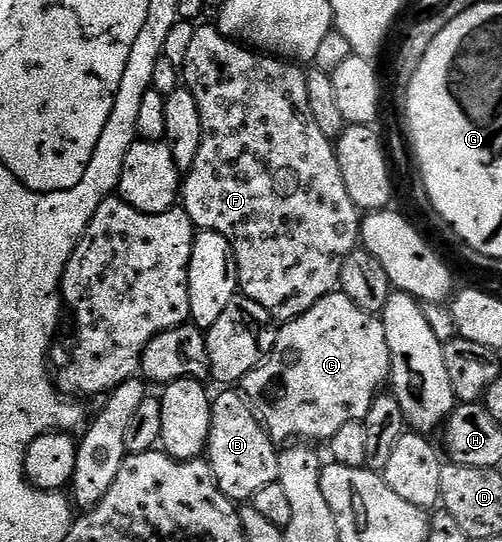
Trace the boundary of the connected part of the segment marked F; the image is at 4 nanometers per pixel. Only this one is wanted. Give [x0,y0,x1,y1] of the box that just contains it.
[181,23,361,322]

